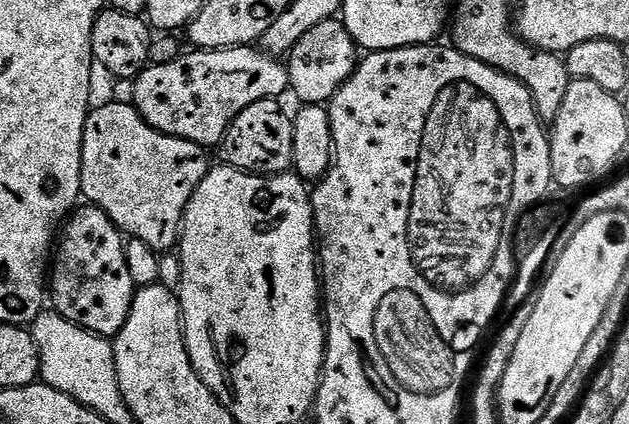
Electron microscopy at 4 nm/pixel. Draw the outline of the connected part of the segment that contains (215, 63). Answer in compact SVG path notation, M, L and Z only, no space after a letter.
M256 46L223 47L219 51L193 49L190 52L190 55L182 54L169 64L152 64L136 78L133 106L156 131L165 135L174 135L198 143L206 149L216 148L229 132L235 117L239 117L239 113L243 113L247 105L255 105L255 101L264 99L277 99L284 91L290 90L288 66L280 58Z

